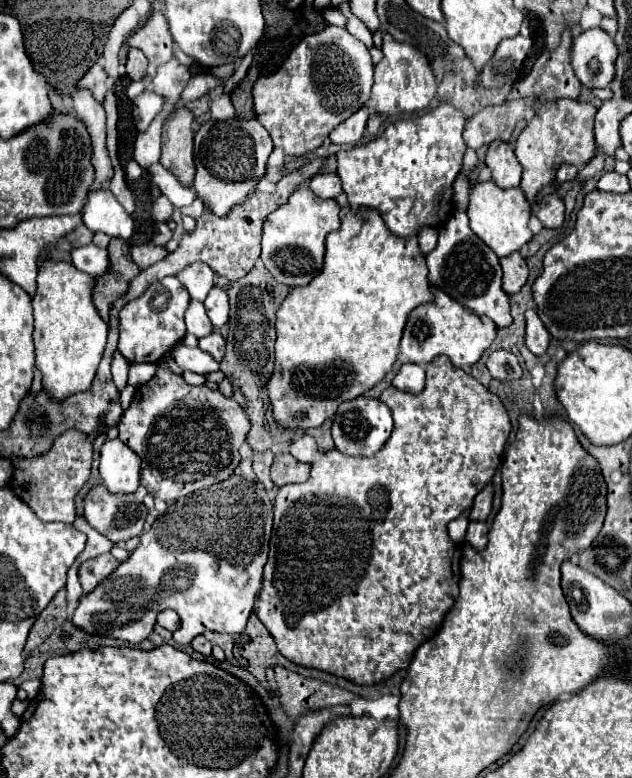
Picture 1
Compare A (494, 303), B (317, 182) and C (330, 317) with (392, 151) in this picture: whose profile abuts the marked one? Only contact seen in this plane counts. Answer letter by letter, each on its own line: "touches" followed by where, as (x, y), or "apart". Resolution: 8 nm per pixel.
A: touches (447, 220)
B: touches (340, 180)
C: touches (383, 221)

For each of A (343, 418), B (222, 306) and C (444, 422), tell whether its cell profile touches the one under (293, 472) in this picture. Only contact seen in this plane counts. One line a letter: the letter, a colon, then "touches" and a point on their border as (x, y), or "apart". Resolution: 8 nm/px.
A: apart
B: apart
C: touches (298, 482)

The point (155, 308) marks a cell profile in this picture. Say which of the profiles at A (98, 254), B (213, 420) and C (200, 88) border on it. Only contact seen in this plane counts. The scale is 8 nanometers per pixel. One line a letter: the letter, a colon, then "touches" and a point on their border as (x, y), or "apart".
A: apart
B: touches (165, 352)
C: apart

